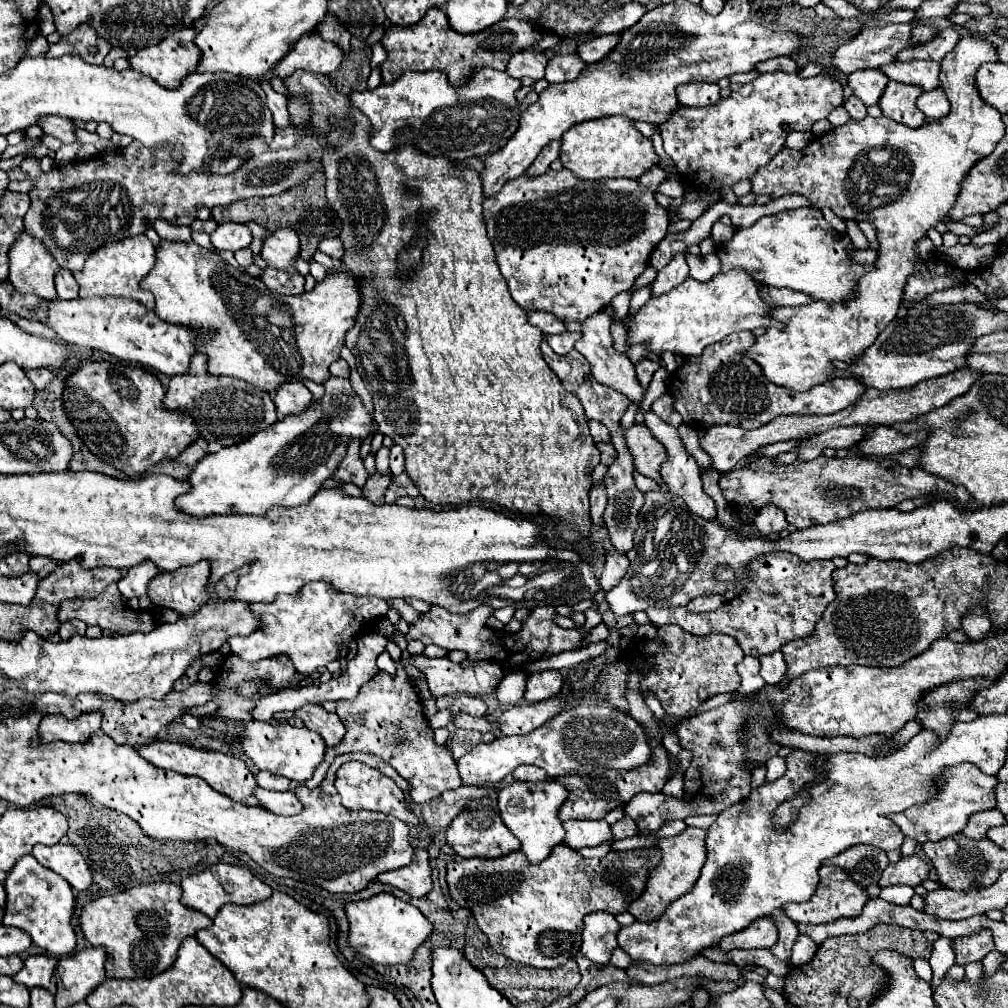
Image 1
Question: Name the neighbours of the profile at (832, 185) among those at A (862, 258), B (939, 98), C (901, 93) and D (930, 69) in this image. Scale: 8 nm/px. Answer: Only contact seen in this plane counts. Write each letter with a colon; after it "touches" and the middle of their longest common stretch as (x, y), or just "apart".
A: touches (876, 257)
B: touches (949, 103)
C: touches (902, 123)
D: touches (939, 74)

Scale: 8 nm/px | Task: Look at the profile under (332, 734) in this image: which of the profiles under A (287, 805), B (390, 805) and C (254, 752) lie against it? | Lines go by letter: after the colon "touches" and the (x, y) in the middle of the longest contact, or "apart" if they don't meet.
A: apart
B: apart
C: touches (317, 733)

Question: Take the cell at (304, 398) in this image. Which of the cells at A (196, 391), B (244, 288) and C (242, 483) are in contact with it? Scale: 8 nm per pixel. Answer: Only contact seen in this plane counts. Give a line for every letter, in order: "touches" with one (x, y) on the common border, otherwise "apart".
A: touches (275, 406)
B: touches (286, 383)
C: touches (298, 413)

